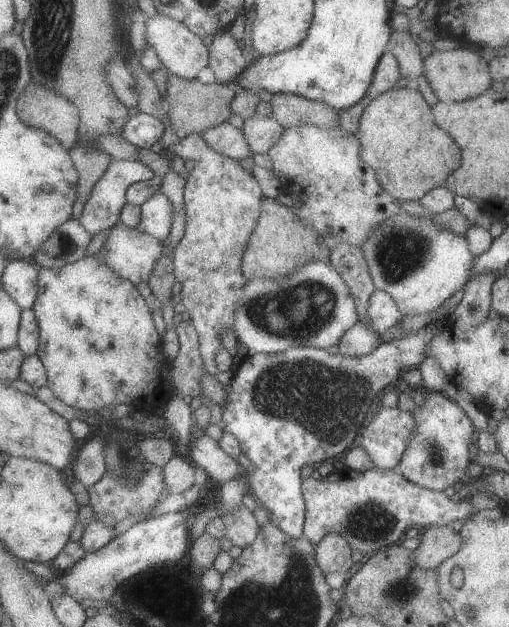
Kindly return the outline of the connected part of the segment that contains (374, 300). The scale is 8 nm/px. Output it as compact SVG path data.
M374 289L369 296L365 311L367 311L371 327L377 331L378 335L393 327L393 324L397 324L403 316L394 298L379 289Z

